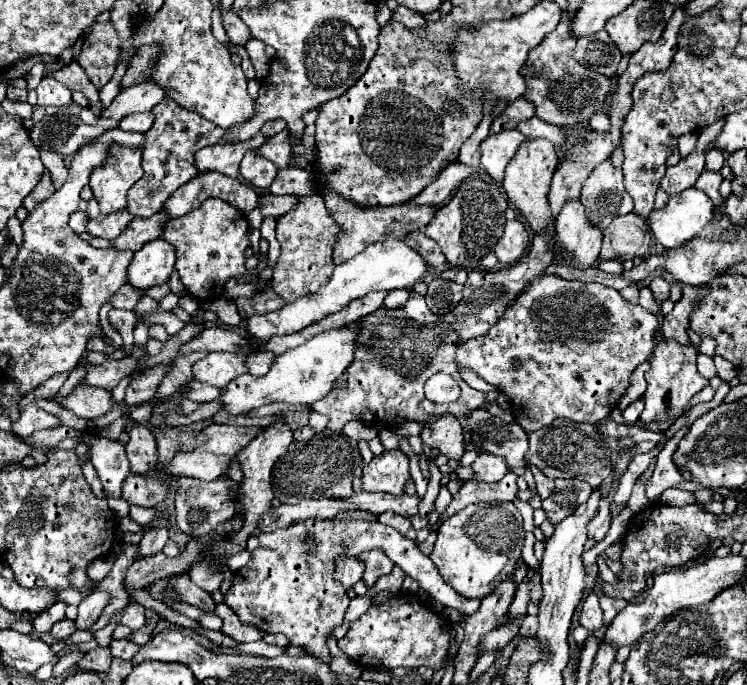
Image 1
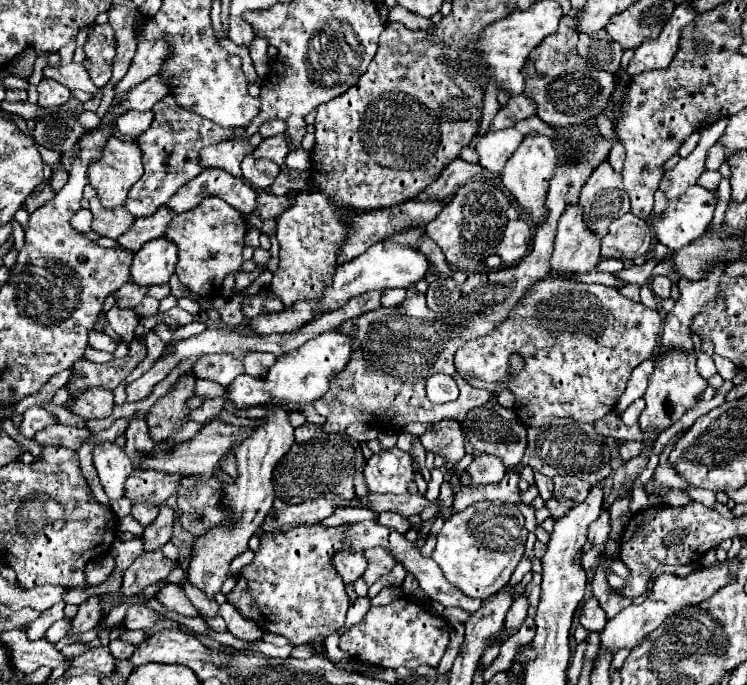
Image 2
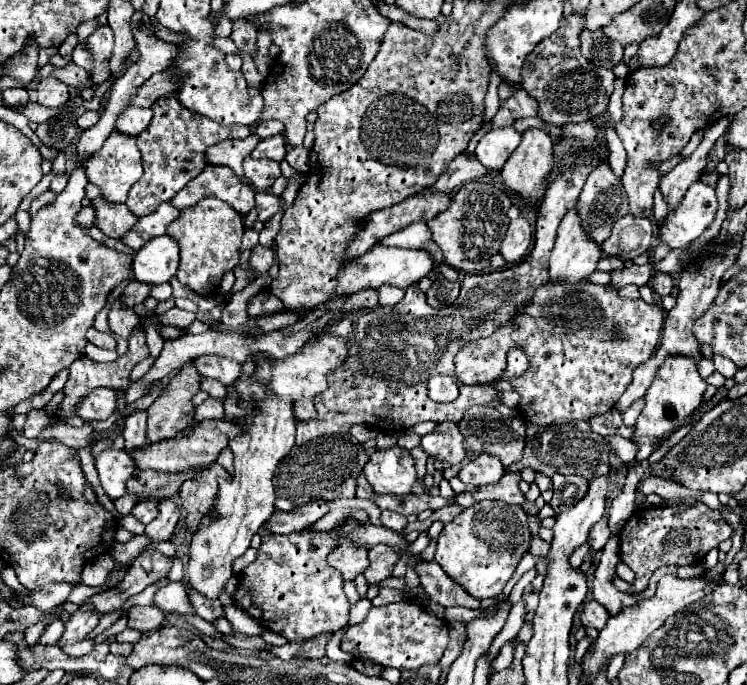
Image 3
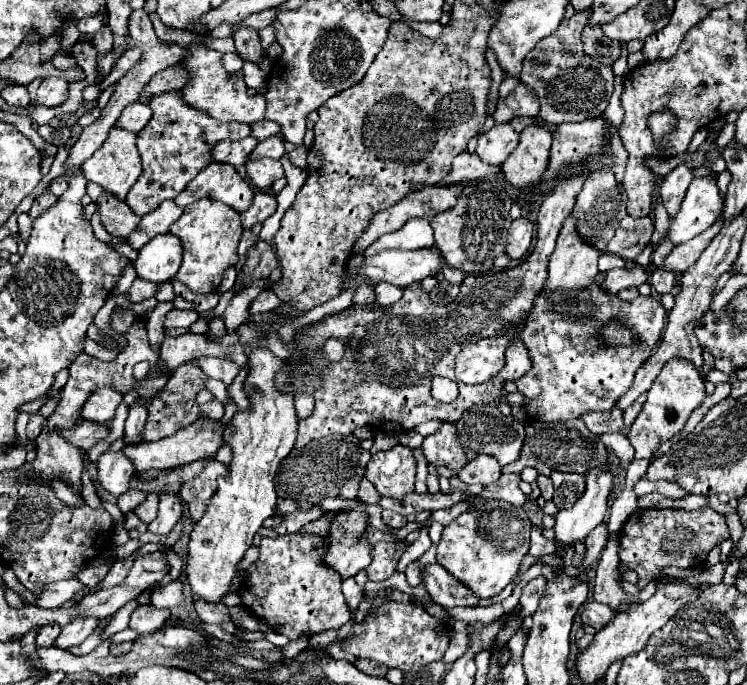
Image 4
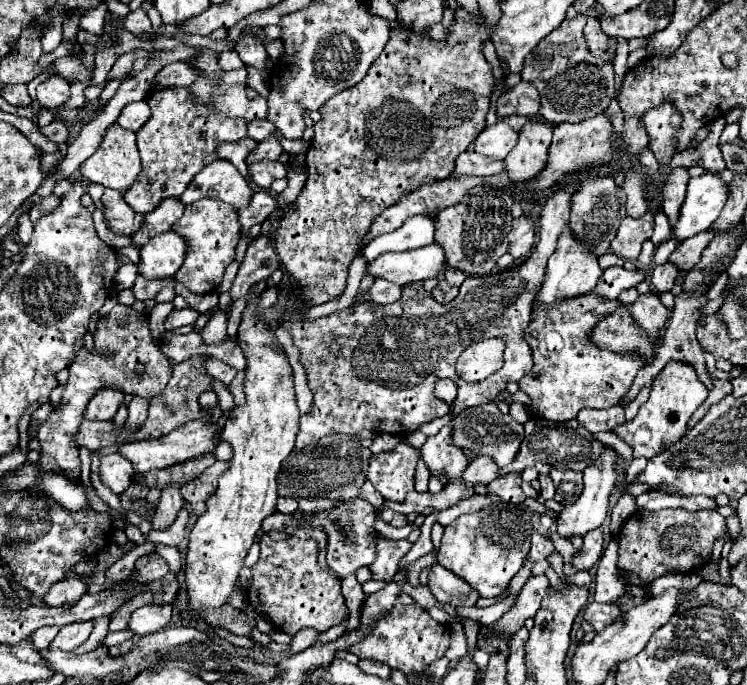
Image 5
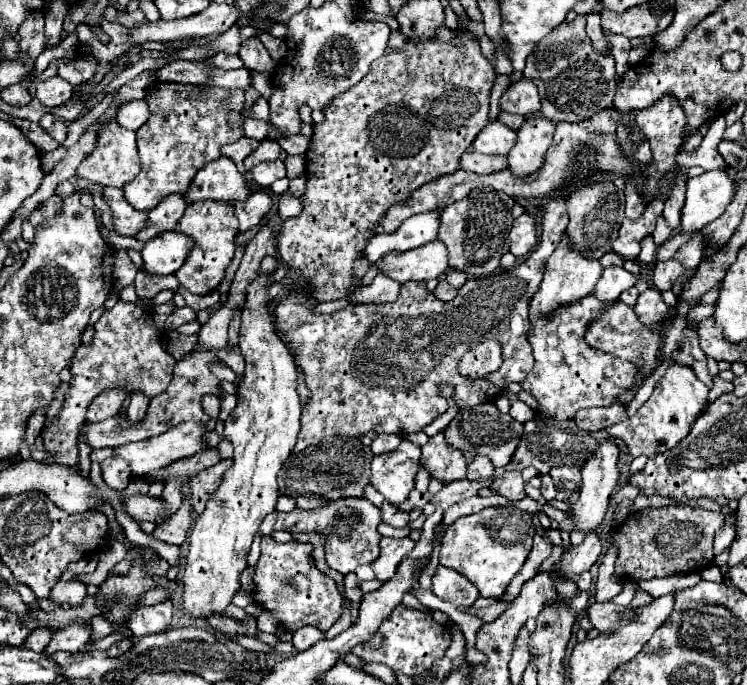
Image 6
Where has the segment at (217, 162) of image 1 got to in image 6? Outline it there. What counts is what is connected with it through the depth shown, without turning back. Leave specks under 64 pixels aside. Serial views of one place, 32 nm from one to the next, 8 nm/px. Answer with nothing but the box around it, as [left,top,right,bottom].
[220,138,258,174]

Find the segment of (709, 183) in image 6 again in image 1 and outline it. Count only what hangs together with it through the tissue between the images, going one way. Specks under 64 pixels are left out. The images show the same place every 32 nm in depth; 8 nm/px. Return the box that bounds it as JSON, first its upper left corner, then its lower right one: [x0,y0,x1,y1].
[646,188,712,248]

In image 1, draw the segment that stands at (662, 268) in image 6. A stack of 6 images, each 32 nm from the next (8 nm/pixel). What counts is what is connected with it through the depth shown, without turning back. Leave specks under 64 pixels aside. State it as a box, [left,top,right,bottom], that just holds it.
[650,278,670,302]

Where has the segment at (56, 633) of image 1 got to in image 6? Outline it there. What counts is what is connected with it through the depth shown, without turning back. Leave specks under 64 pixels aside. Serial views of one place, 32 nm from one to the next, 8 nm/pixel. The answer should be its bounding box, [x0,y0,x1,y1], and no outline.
[26,628,52,652]

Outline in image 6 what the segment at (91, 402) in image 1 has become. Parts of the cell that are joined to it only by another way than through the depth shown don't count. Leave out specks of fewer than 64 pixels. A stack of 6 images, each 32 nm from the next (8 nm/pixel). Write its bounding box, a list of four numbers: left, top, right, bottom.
[86,388,128,422]

